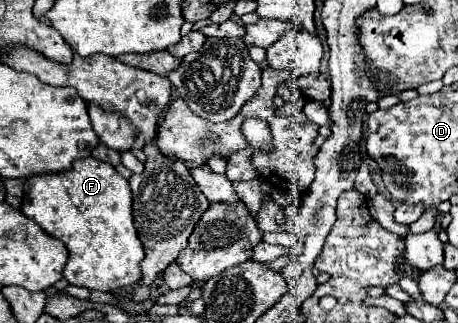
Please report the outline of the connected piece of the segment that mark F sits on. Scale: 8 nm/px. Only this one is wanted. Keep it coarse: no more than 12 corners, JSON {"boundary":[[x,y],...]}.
{"boundary":[[88,156],[26,178],[20,210],[64,242],[70,284],[142,278],[128,180]]}

